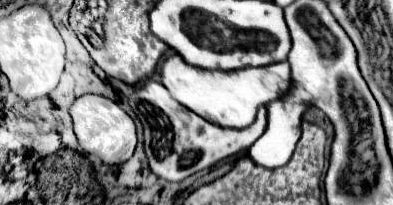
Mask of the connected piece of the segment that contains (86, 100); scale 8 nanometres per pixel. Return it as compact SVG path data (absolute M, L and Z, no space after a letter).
M81 95L71 105L71 117L75 125L75 135L85 153L99 157L107 165L119 165L131 159L137 143L135 123L115 101L103 95Z

